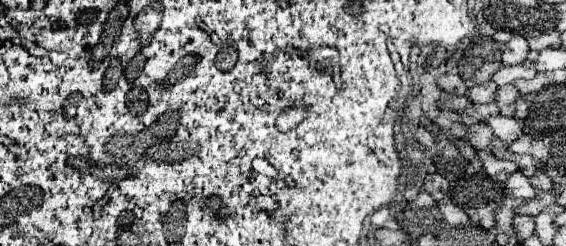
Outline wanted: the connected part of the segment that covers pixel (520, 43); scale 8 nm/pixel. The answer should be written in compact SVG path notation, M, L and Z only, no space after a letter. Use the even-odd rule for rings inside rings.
M514 35L514 37L508 41L508 45L506 45L504 53L502 53L502 63L504 63L504 65L518 65L518 63L526 61L528 51L530 51L528 41L526 41L522 35Z

